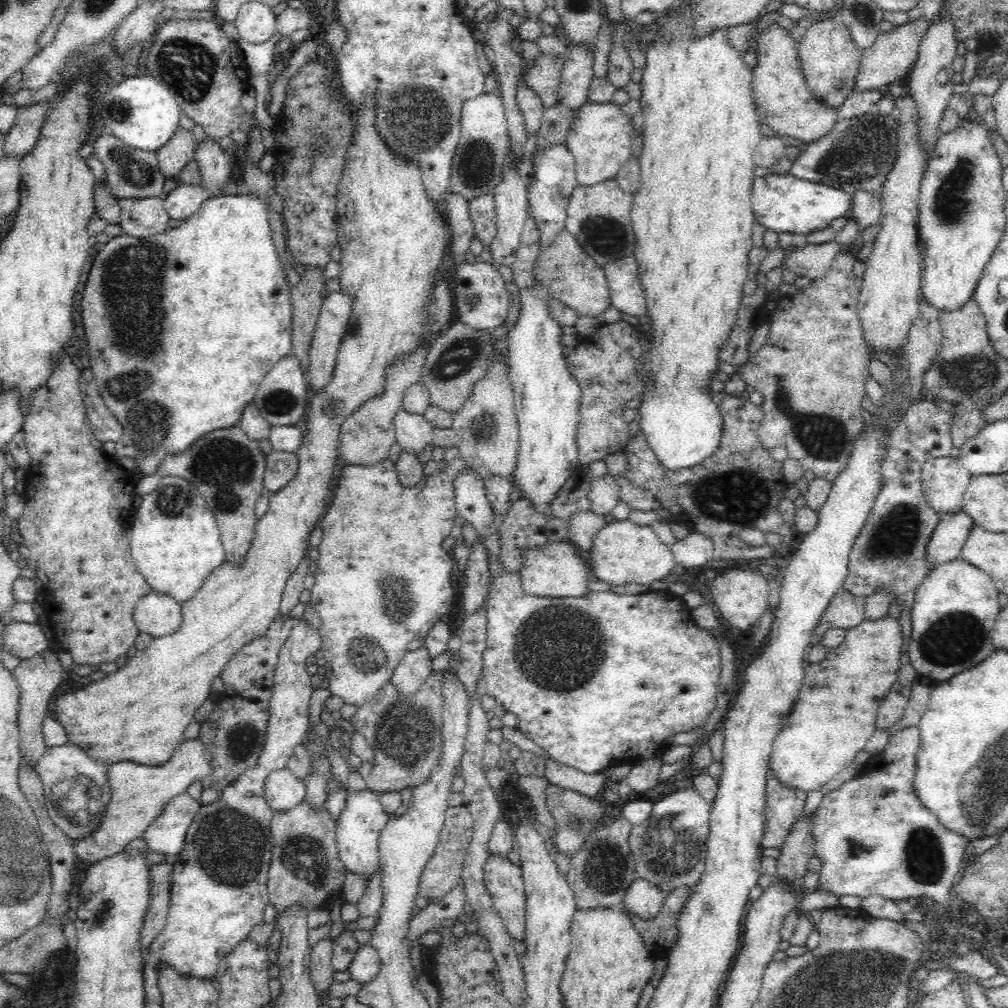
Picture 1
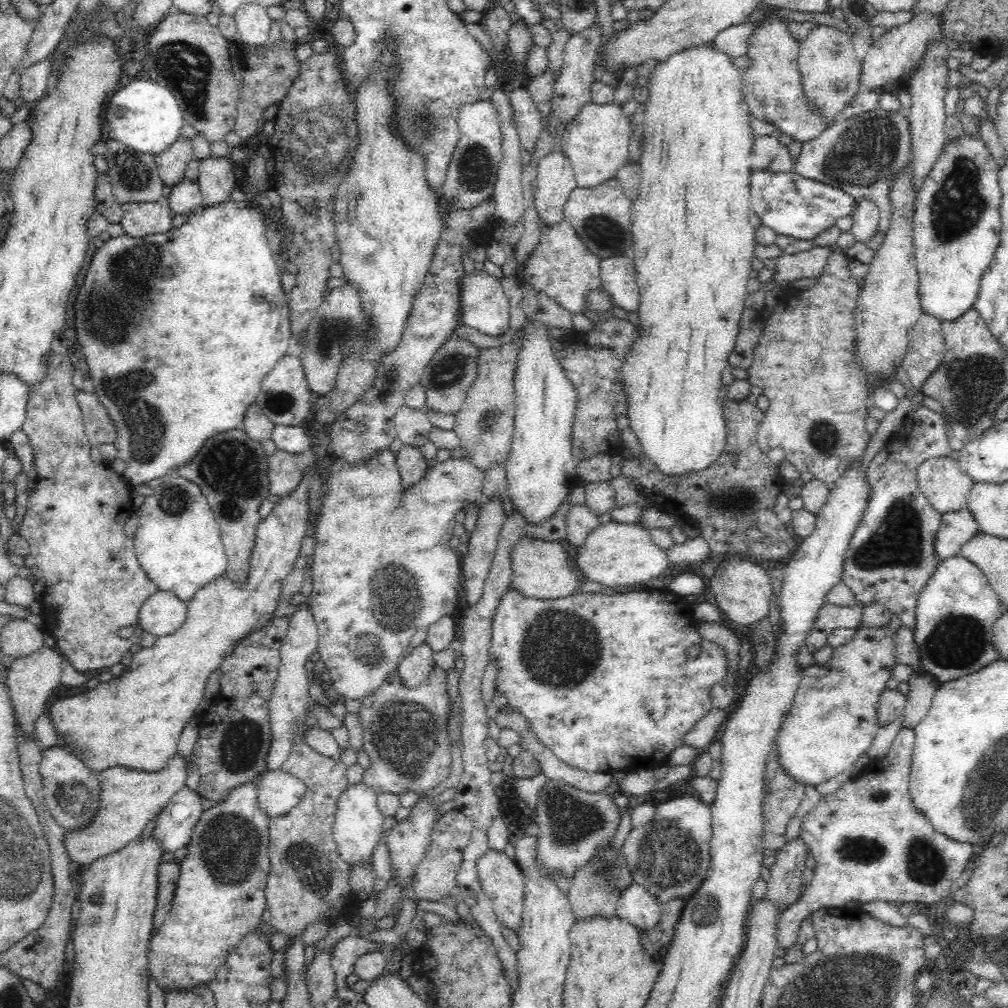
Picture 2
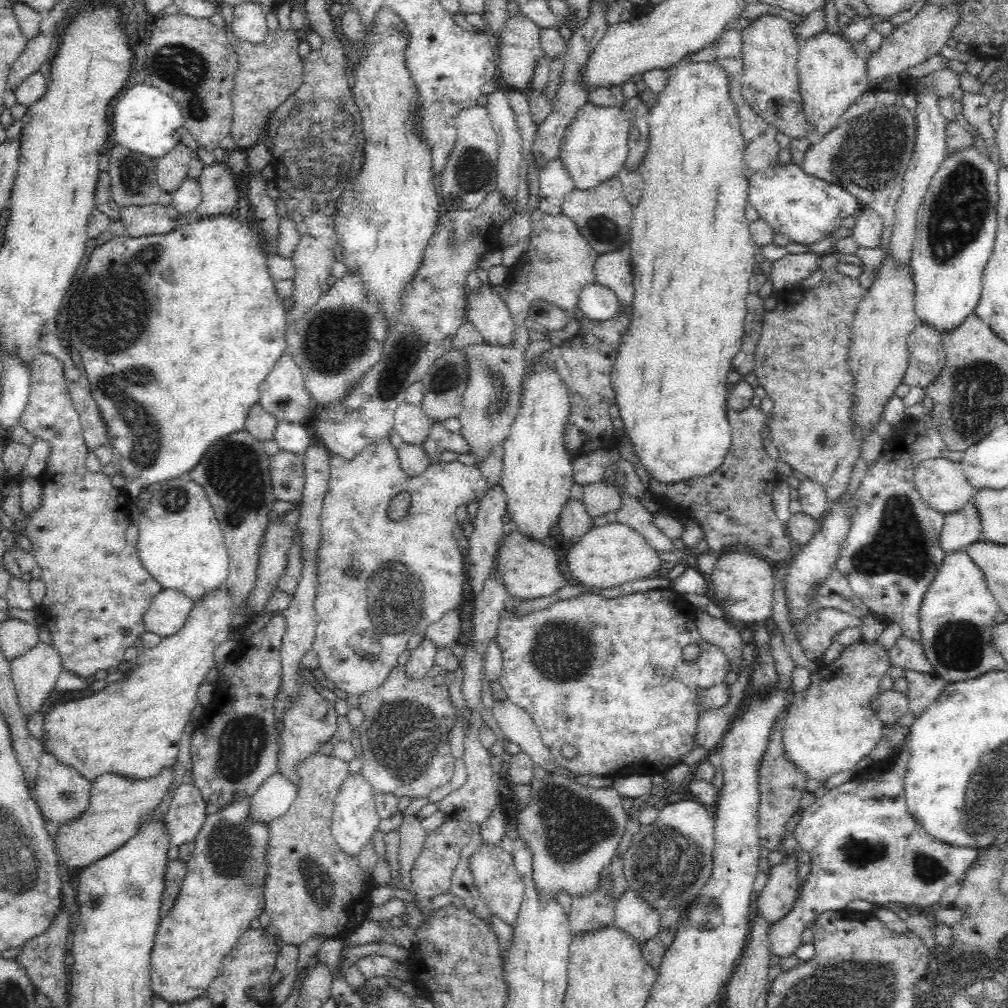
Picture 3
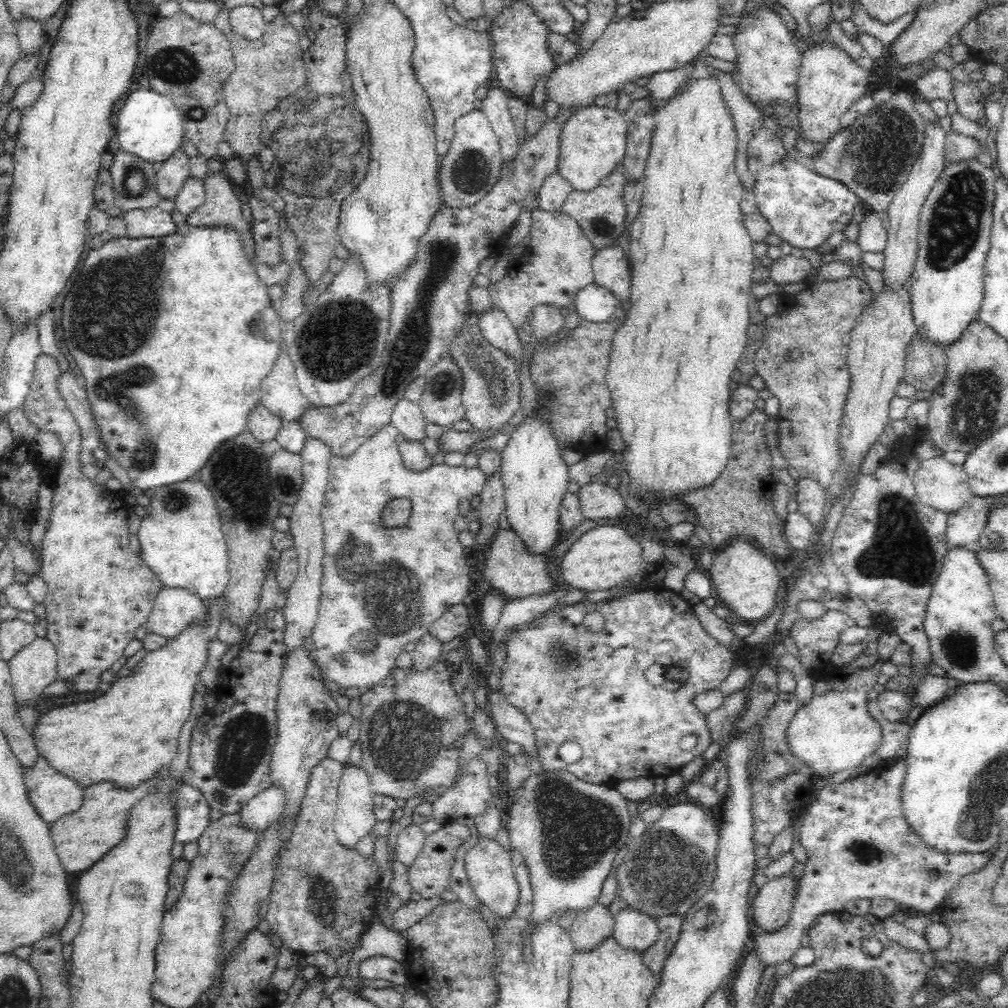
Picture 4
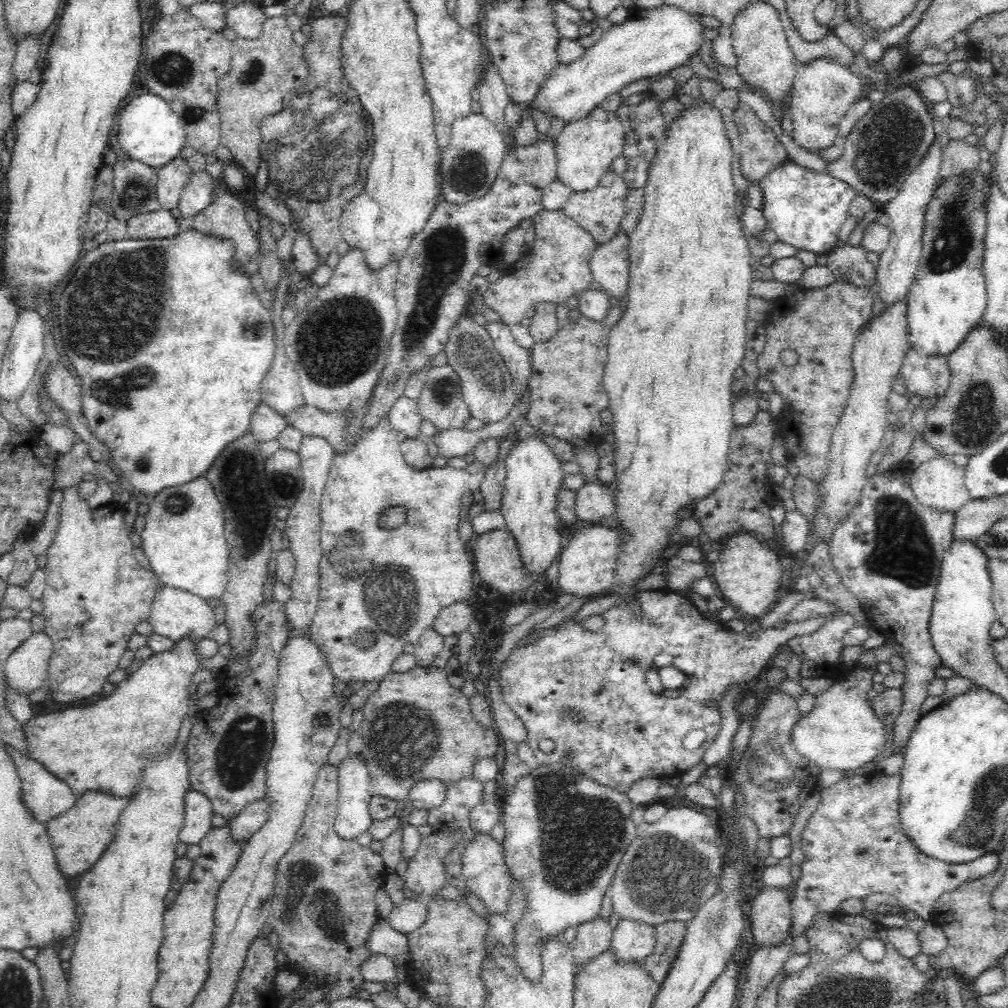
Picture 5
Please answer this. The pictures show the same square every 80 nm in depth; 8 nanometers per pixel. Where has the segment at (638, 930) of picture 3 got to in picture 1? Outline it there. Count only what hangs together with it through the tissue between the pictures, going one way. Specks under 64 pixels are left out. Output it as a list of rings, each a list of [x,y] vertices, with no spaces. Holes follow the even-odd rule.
[[[638,878],[626,890],[623,906],[630,913],[648,920],[660,913],[664,898],[664,891],[660,891],[658,886]]]

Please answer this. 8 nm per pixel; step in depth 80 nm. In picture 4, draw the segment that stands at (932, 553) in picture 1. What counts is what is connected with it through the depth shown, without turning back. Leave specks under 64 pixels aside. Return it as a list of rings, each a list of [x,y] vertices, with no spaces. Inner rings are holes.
[[[973,497],[960,510],[948,513],[946,526],[948,548],[964,547],[966,544],[978,542],[988,520],[990,504],[994,502],[993,498]]]

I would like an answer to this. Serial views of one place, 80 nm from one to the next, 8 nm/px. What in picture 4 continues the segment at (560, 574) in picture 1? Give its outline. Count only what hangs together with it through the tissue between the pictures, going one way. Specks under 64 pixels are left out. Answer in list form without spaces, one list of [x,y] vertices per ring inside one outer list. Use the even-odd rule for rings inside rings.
[[[511,528],[500,529],[481,558],[483,558],[483,575],[493,588],[498,588],[507,598],[517,599],[530,595],[541,595],[553,591],[556,586],[547,567],[551,558],[548,558],[543,552],[535,554],[528,550],[520,535]]]

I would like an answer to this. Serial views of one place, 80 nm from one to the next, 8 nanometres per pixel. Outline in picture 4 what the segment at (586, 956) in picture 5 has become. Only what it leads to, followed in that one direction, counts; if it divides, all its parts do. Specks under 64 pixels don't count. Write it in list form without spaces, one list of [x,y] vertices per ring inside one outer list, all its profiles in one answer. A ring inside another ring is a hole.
[[[598,901],[587,910],[578,910],[574,914],[576,916],[569,927],[569,935],[576,950],[590,950],[613,933],[614,916],[608,906]]]

